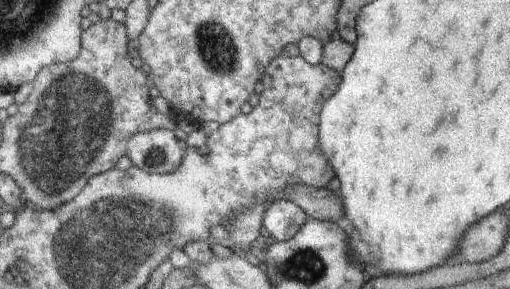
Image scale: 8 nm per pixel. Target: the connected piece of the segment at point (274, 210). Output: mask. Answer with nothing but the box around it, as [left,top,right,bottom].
[262,198,306,242]

